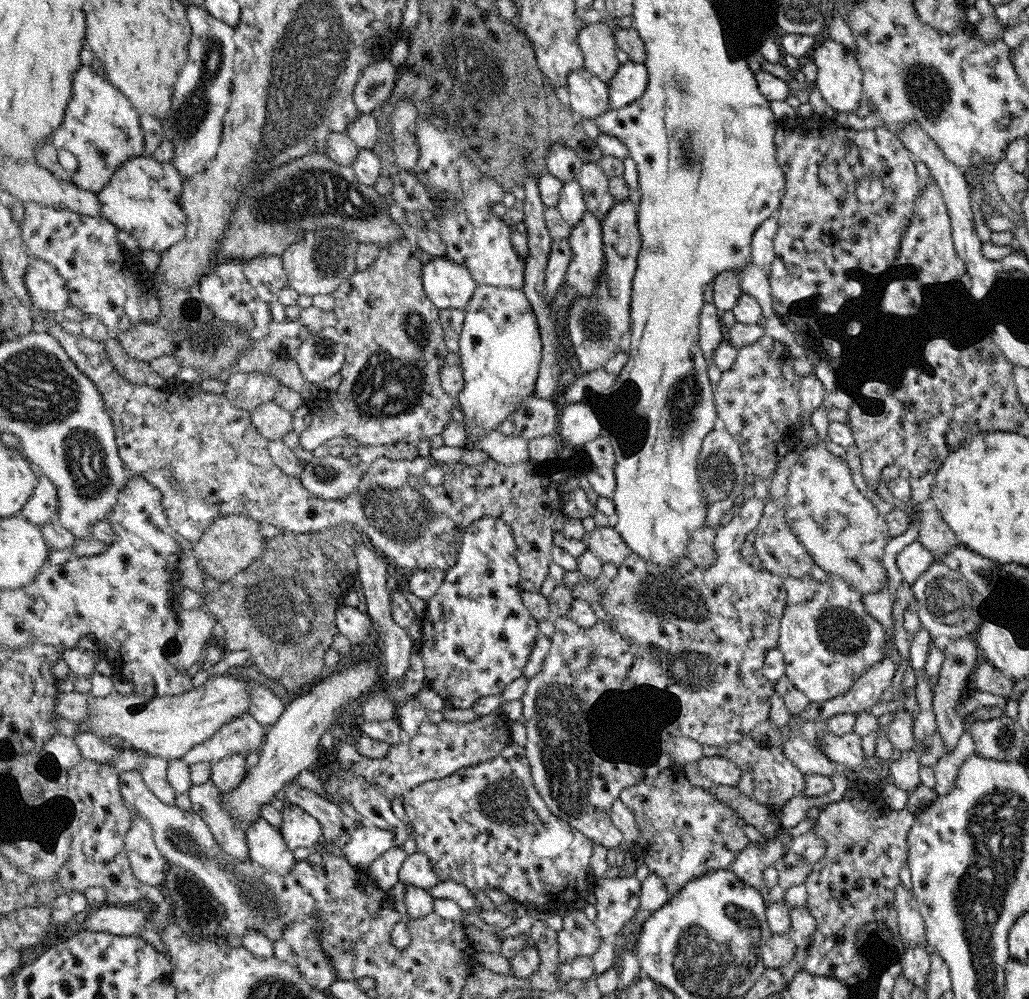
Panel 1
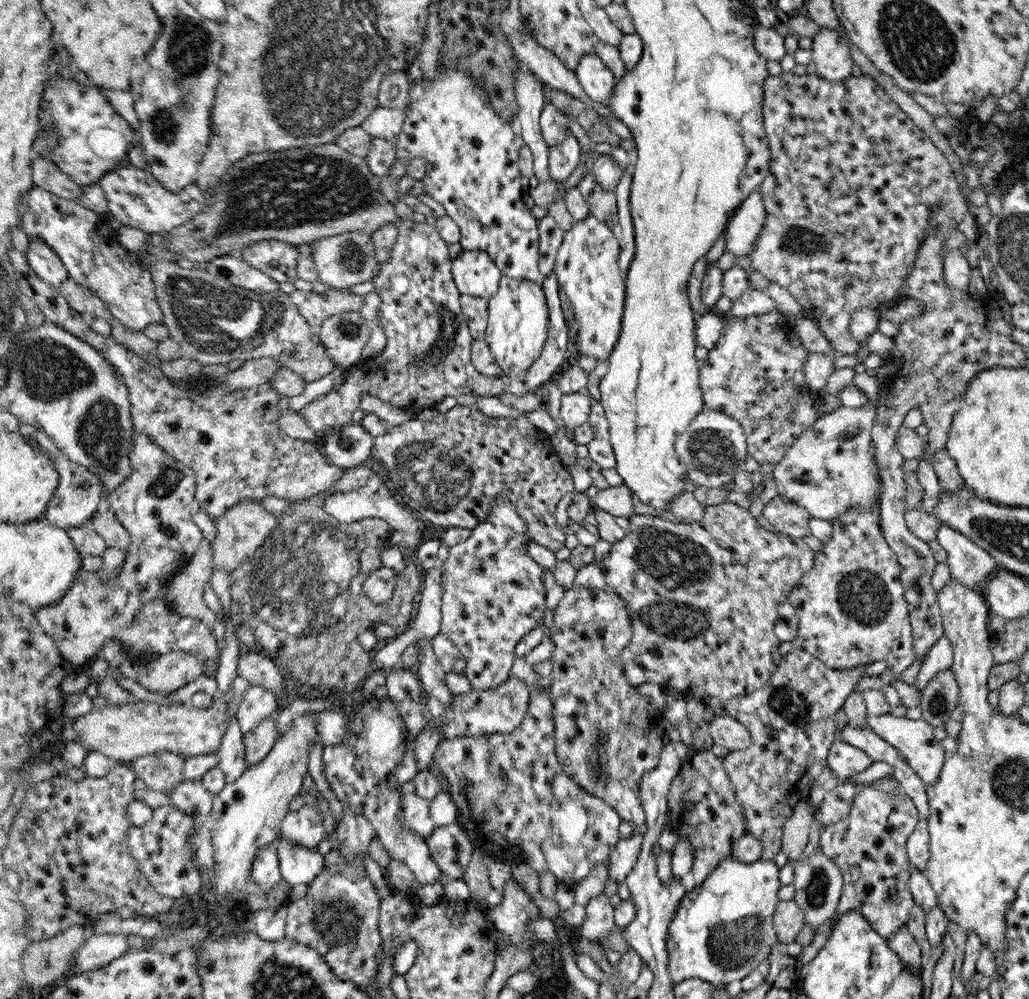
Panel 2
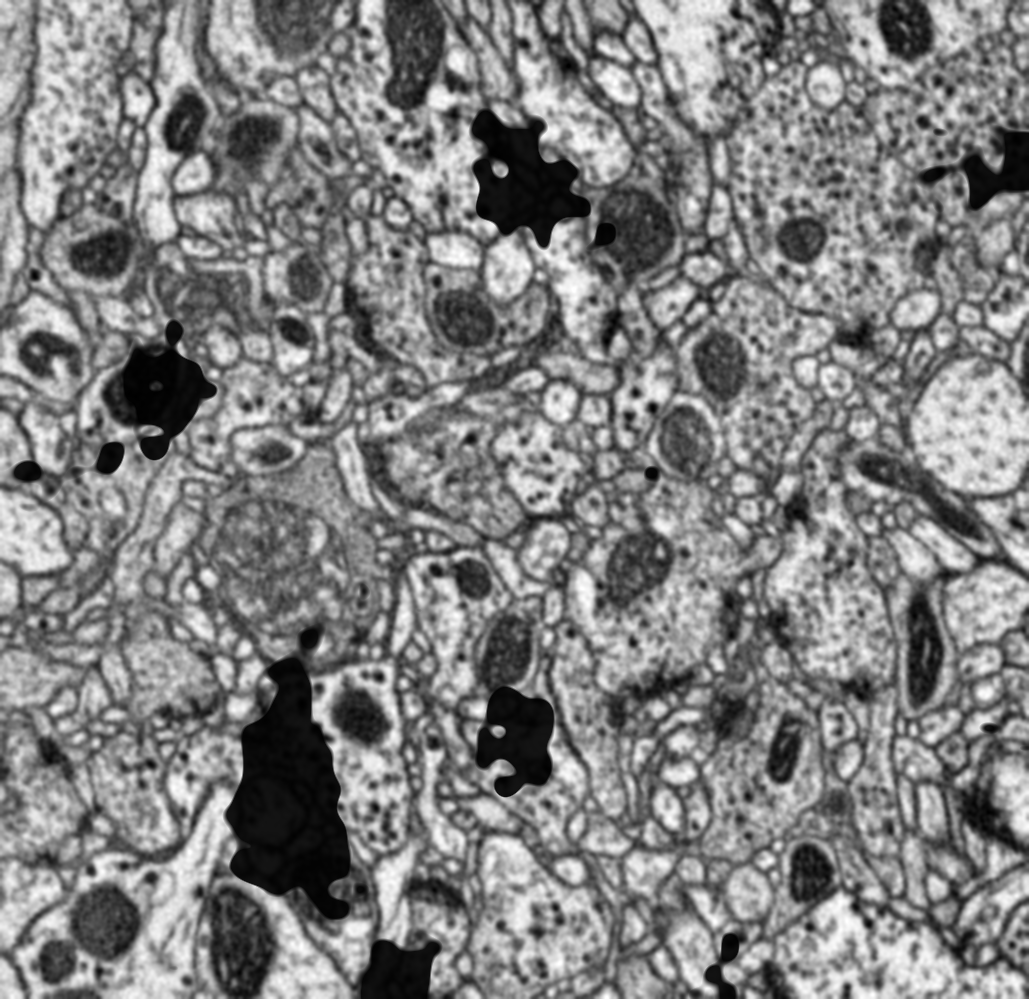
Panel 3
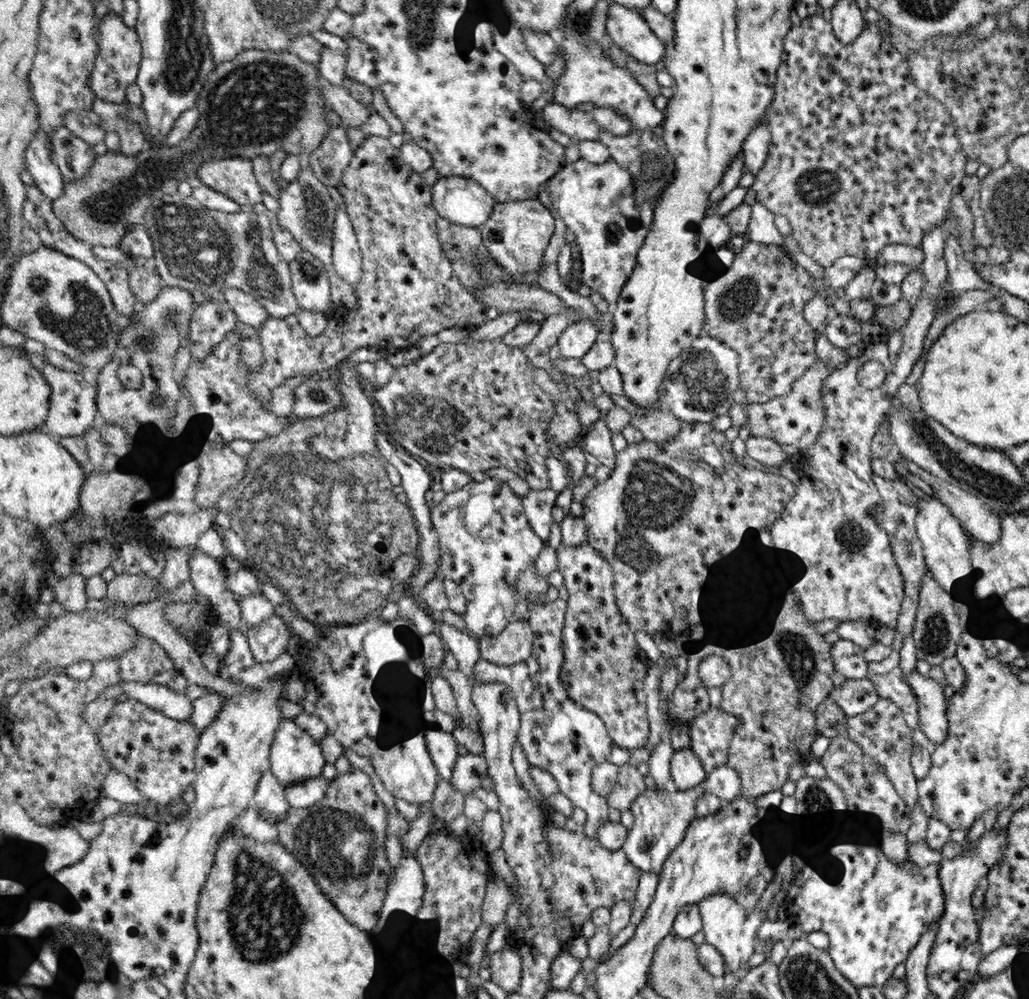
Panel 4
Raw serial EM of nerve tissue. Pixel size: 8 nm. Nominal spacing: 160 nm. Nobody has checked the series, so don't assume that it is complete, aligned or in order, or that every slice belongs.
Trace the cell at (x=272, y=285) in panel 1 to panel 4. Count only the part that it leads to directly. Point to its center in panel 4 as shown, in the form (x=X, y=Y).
(x=236, y=179)

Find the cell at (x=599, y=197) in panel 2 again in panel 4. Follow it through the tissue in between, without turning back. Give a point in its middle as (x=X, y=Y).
(x=646, y=155)

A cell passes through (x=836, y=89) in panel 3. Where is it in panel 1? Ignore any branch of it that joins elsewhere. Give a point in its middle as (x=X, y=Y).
(x=840, y=78)

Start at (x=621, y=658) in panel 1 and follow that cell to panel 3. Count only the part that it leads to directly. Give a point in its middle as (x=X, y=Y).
(x=586, y=711)

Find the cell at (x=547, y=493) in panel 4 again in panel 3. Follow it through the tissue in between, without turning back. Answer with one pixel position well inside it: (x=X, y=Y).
(x=504, y=560)

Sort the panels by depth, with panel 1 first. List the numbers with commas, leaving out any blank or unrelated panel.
1, 2, 4, 3

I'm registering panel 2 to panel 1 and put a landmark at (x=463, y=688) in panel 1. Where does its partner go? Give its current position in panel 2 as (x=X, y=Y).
(x=481, y=641)

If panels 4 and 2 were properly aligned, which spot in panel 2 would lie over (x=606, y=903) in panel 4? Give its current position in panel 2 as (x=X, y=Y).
(x=614, y=979)

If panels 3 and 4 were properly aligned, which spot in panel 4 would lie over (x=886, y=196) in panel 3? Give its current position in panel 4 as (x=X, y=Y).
(x=905, y=144)

